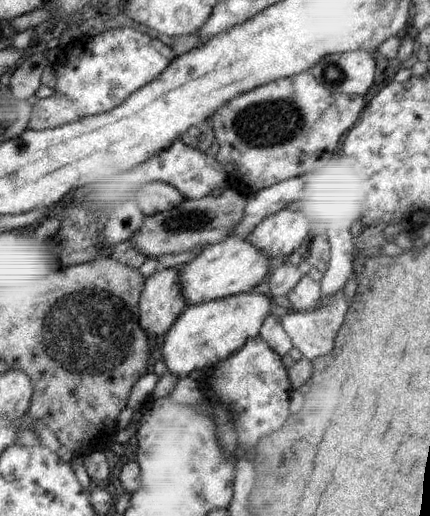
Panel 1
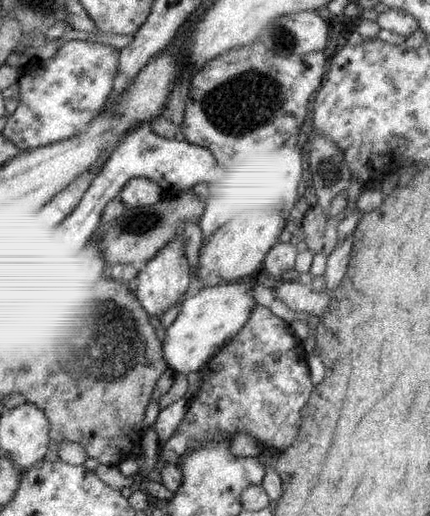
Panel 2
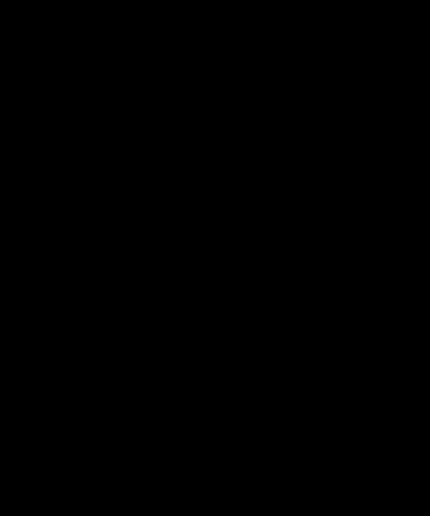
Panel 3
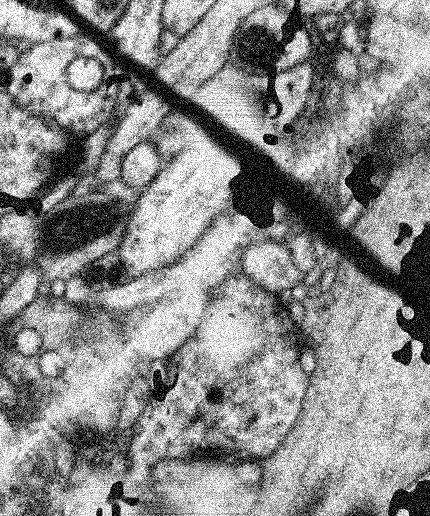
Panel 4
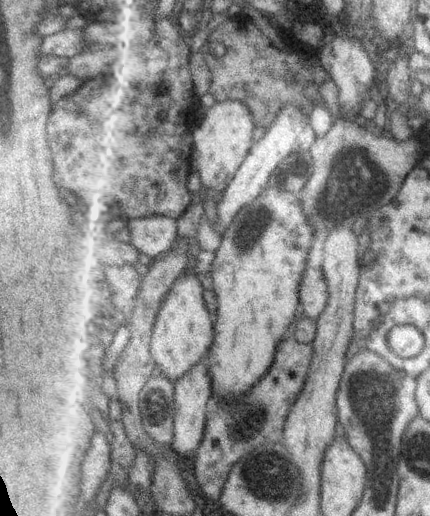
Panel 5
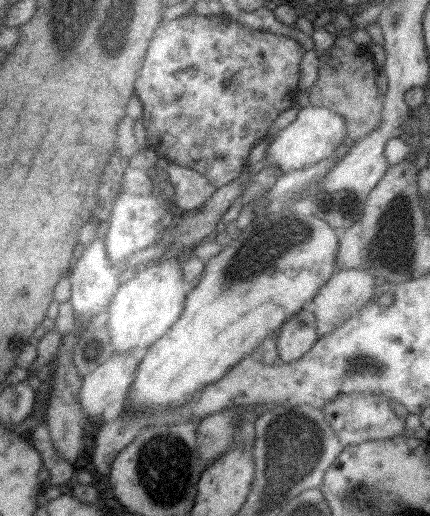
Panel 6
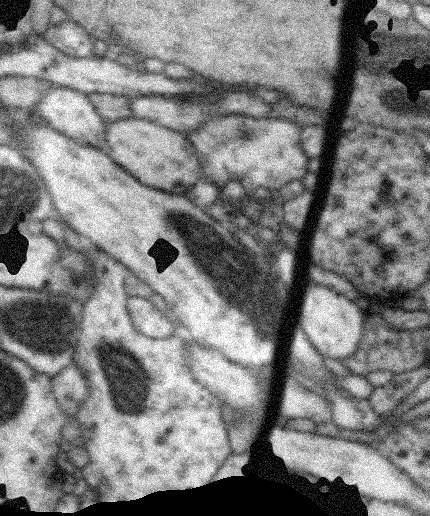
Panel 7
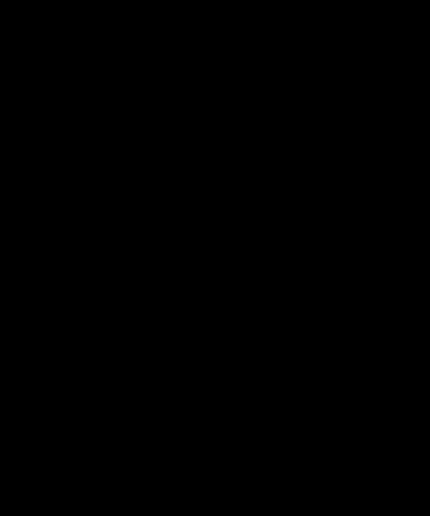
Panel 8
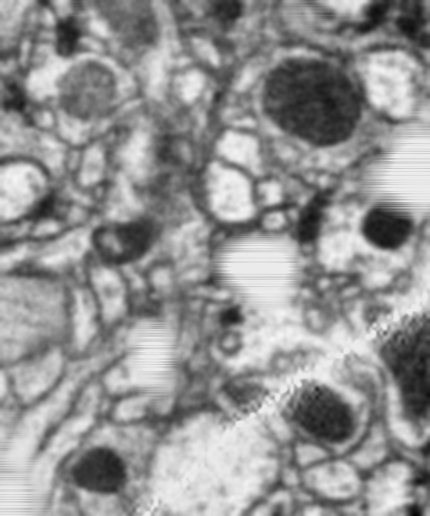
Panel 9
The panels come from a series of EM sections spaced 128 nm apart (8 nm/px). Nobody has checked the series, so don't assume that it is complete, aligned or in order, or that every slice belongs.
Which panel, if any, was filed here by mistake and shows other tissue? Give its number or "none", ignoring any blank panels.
9

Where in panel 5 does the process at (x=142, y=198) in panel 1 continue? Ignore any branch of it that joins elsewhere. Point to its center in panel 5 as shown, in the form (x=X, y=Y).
(x=313, y=291)

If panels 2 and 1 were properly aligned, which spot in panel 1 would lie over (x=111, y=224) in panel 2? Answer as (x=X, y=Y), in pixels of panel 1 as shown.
(x=123, y=218)

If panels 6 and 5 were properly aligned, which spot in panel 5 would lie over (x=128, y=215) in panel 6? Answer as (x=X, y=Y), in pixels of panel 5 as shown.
(x=116, y=280)

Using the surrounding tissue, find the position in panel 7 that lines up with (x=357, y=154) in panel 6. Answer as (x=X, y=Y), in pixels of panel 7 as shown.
(x=306, y=354)

